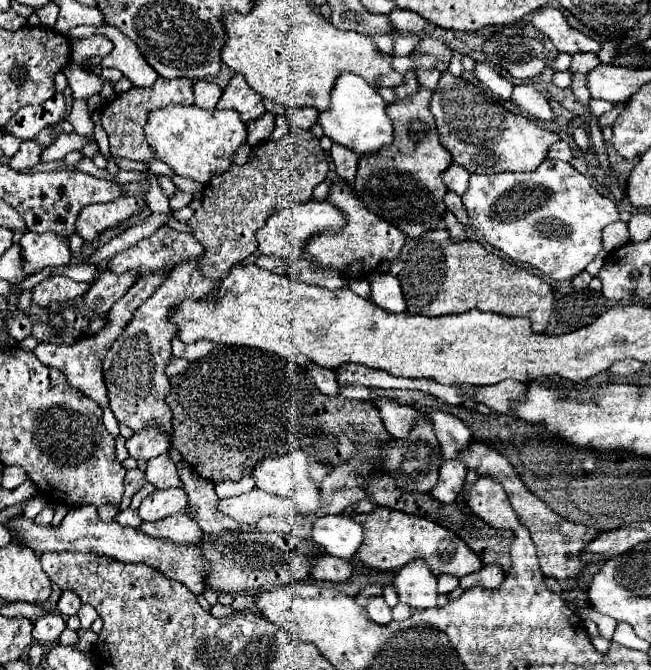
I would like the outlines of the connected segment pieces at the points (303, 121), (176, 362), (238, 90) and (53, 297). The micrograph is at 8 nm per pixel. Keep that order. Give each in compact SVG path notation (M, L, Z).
M300 107L300 109L288 109L286 111L286 121L290 127L300 127L300 129L310 129L318 121L318 111L312 107Z
M172 357L172 359L170 359L170 363L166 365L166 375L168 375L168 377L172 377L172 375L178 375L178 373L182 373L186 367L188 367L188 361L186 361L186 359Z
M234 75L230 85L224 89L216 109L234 109L240 113L242 121L256 121L264 115L262 97L246 83L242 75Z
M48 277L40 285L32 289L32 301L40 307L52 307L52 305L62 305L70 299L76 299L88 291L90 283L78 283L68 277Z

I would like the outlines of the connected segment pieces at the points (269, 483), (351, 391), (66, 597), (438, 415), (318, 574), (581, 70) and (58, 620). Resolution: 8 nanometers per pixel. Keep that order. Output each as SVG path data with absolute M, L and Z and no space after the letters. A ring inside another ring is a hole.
M300 449L282 457L268 457L258 461L252 469L252 479L256 481L256 487L266 493L292 497L298 503L302 515L316 513L320 493L314 483L308 481L306 453Z
M338 383L338 391L342 395L348 395L350 399L368 399L372 395L372 389L364 387L364 385L342 385L342 383Z
M64 591L62 597L60 597L60 601L58 601L58 611L60 611L64 617L72 617L72 615L78 613L80 605L82 605L82 603L80 603L80 597L76 597L76 593Z
M444 411L430 413L430 419L436 429L436 439L442 447L442 455L446 459L456 459L462 449L466 449L472 443L470 429L454 415Z
M316 555L312 559L312 577L318 581L332 581L332 583L346 583L352 577L352 563L340 561L332 555Z
M576 53L576 55L572 55L570 71L572 71L574 79L584 81L586 75L588 75L594 67L598 67L598 65L600 65L598 55L594 55L594 53Z
M44 615L38 619L38 623L34 625L34 639L38 643L54 643L58 641L60 633L66 629L66 621L60 615Z

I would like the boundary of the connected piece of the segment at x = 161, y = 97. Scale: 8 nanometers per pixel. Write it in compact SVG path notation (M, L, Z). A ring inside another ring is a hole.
M158 77L154 85L150 87L132 87L130 91L118 95L108 107L102 109L102 125L108 133L110 139L110 153L114 157L126 157L126 159L134 159L134 161L148 161L154 159L154 153L150 149L150 145L146 143L144 137L144 125L148 119L148 113L166 105L192 105L194 101L194 93L192 93L192 81L188 81L186 77L176 77L172 81L164 81L164 77Z

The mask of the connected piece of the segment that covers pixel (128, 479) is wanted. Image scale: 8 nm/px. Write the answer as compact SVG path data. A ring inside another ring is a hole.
M128 469L128 471L126 471L126 477L124 477L124 497L122 497L120 509L126 509L126 507L130 505L132 495L134 495L144 483L146 483L144 471L140 471L140 469Z

